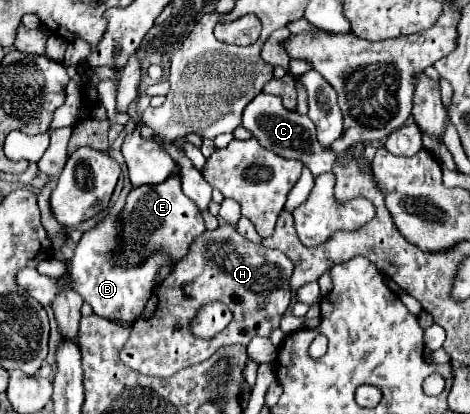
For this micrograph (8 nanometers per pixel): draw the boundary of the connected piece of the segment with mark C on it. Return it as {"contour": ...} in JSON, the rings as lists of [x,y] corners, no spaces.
{"contour":[[[260,93],[254,97],[254,101],[244,109],[242,125],[252,131],[252,135],[260,141],[262,147],[270,149],[272,153],[288,159],[300,159],[304,165],[310,167],[310,171],[318,177],[320,173],[332,171],[332,163],[336,155],[330,149],[322,149],[316,135],[314,135],[314,123],[296,111],[286,111],[282,107],[280,97]]]}

